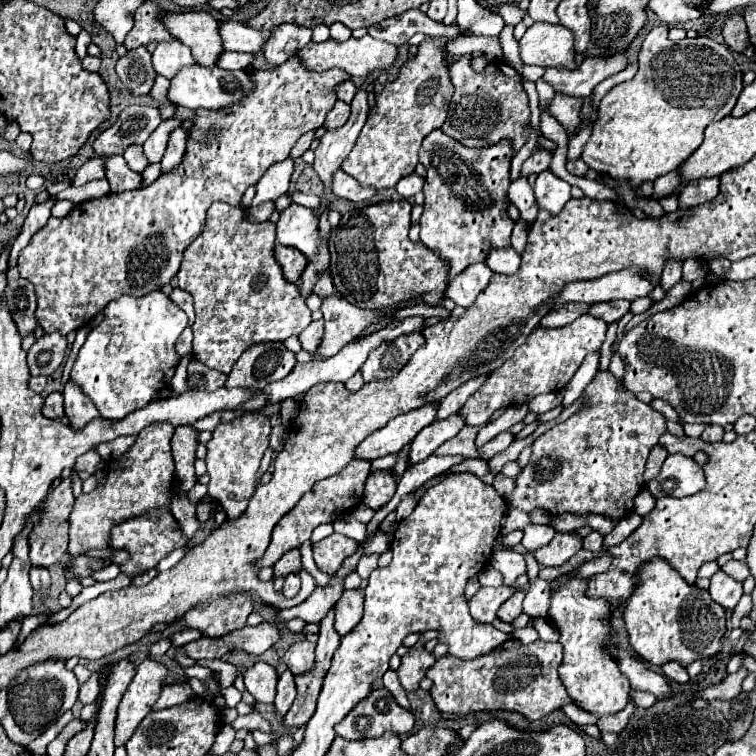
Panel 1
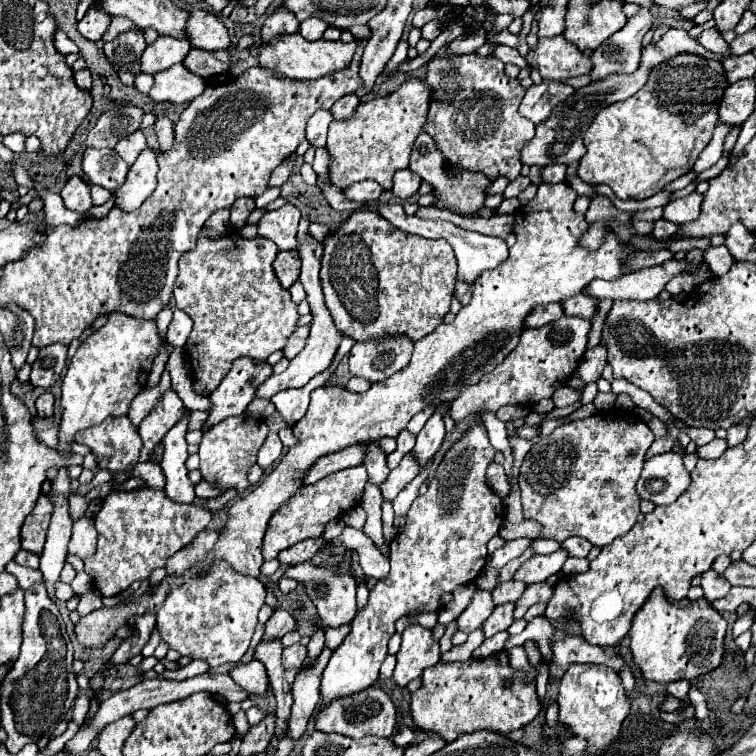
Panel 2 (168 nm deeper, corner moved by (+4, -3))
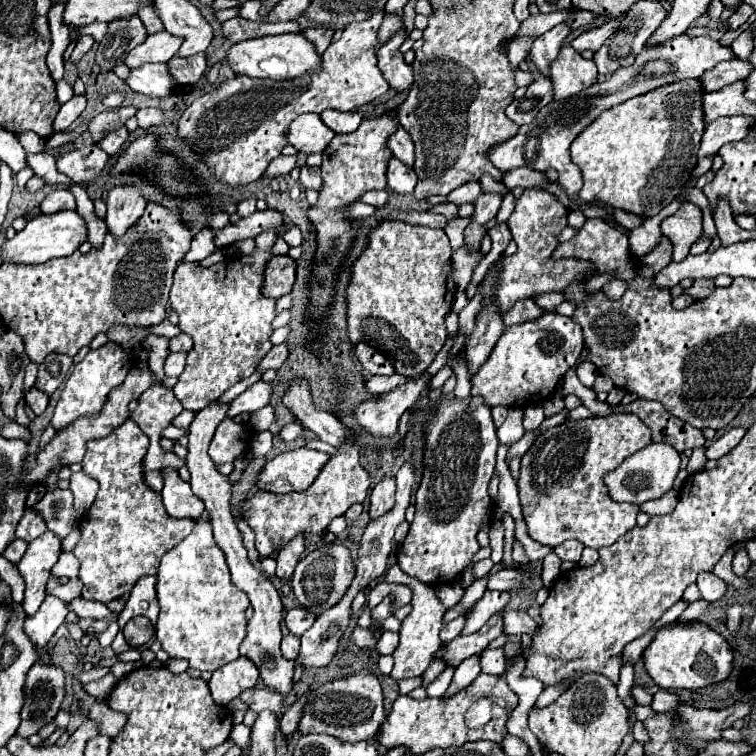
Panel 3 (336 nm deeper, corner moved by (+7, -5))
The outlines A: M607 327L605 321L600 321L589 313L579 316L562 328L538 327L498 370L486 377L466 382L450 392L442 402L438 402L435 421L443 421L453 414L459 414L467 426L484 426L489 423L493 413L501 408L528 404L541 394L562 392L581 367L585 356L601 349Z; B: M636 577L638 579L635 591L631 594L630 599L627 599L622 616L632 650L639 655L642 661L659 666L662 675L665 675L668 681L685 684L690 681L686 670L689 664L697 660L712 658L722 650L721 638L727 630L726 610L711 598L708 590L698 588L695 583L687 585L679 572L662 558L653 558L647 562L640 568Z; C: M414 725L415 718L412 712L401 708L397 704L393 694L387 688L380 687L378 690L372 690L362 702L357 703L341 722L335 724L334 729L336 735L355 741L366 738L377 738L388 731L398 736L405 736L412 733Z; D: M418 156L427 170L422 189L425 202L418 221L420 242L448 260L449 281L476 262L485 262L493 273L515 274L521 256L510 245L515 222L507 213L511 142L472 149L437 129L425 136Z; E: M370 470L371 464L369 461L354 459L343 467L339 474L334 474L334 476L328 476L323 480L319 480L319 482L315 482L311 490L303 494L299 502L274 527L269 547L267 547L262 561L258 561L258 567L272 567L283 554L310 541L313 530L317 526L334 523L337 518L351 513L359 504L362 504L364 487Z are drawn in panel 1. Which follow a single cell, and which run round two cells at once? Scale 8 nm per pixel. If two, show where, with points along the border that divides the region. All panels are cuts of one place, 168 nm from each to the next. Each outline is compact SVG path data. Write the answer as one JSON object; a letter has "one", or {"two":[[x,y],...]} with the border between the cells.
{"A":{"two":[[486,377],[464,402],[458,413]]},"B":{"two":[[659,666],[669,661],[677,661],[685,668]]},"C":"one","D":{"two":[[509,245],[490,249],[486,253],[484,261]]},"E":"one"}

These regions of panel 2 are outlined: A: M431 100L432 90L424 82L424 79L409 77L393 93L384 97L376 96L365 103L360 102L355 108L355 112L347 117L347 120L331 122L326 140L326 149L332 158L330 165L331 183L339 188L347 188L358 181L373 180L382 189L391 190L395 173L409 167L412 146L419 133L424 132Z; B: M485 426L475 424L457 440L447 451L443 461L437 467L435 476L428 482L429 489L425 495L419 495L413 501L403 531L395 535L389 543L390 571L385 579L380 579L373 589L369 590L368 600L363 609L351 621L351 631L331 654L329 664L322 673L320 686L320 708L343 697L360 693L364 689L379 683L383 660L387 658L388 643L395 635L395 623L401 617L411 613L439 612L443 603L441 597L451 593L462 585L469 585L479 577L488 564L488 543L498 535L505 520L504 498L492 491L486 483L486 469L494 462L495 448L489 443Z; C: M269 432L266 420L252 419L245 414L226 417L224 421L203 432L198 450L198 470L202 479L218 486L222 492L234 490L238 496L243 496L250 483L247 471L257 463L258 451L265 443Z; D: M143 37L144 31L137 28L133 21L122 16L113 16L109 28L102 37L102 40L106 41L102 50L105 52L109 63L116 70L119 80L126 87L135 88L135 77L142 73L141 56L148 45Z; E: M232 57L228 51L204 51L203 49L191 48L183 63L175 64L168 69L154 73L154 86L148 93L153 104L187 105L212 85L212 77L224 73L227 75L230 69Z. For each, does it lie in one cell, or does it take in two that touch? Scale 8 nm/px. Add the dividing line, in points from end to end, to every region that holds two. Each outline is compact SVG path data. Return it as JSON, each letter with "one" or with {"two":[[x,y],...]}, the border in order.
{"A":"one","B":"one","C":"one","D":{"two":[[136,28],[121,32],[115,38],[106,42]]},"E":{"two":[[182,64],[196,74],[210,79]]}}

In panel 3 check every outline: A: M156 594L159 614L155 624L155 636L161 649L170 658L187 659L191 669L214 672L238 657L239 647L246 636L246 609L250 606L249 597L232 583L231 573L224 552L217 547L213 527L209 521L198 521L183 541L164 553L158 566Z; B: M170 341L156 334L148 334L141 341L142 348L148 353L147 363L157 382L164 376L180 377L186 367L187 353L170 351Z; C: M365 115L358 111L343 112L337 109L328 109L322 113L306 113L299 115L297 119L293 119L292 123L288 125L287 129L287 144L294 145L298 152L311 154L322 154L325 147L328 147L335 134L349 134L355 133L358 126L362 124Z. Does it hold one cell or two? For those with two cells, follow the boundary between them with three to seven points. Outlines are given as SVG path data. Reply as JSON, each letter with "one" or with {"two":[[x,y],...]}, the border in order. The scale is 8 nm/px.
{"A":"one","B":{"two":[[170,351],[163,361],[163,372],[165,375]]},"C":{"two":[[319,113],[319,118],[335,133]]}}

